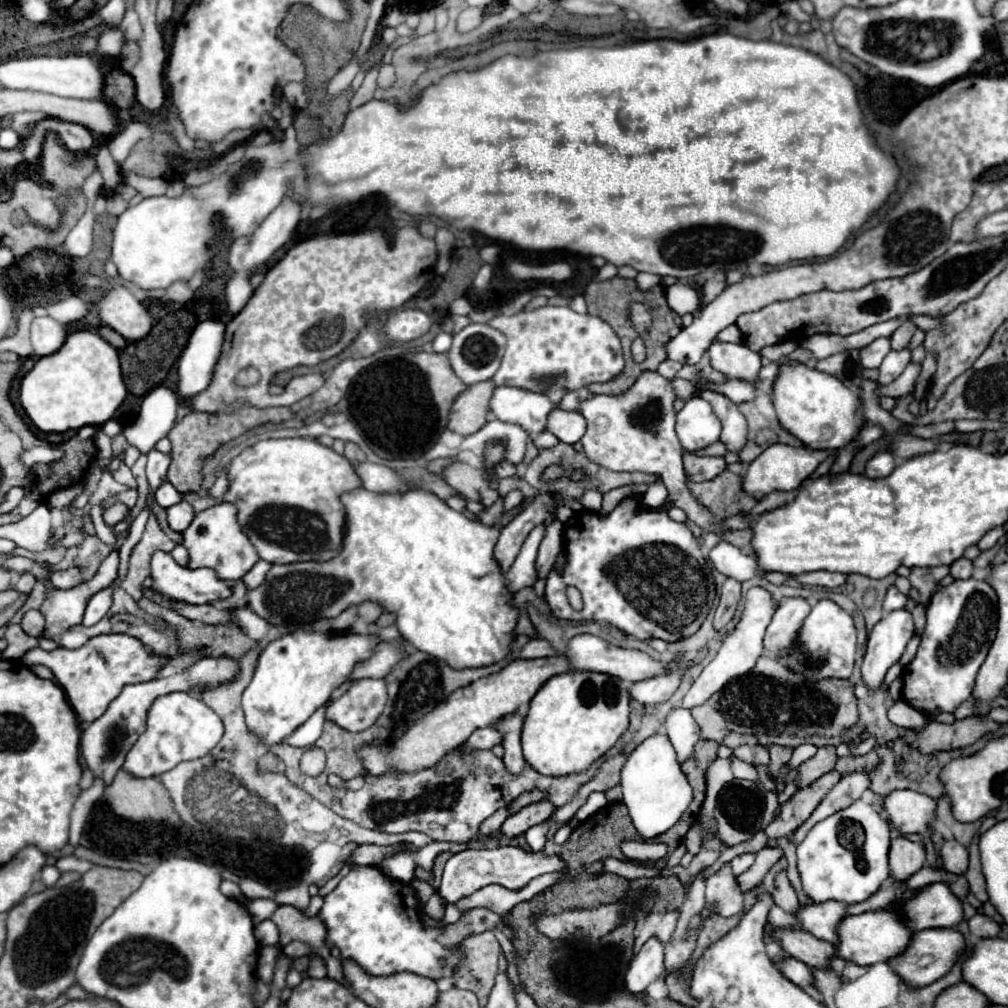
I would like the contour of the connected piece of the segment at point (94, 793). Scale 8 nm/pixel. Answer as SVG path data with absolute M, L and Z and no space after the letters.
M96 780L88 790L84 790L76 804L74 804L74 810L70 814L70 844L72 846L78 846L80 842L80 836L82 836L82 830L84 830L84 824L86 824L86 818L94 806L94 802L102 796L104 792L104 784L102 780Z

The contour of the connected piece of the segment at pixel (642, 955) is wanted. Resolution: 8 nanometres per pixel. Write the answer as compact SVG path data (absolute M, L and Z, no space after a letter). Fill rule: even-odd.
M650 938L642 950L632 958L626 974L624 986L632 994L640 994L646 990L650 982L664 974L664 948L656 938Z

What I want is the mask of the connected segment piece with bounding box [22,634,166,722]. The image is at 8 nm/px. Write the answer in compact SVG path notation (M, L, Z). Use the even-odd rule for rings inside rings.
M100 634L90 638L84 646L76 650L56 648L46 652L42 648L34 648L22 656L24 664L44 664L54 672L54 678L66 692L66 698L76 712L78 720L94 722L100 718L108 704L120 694L126 684L148 682L156 676L160 666L166 662L164 658L152 656L144 650L142 642L126 634Z

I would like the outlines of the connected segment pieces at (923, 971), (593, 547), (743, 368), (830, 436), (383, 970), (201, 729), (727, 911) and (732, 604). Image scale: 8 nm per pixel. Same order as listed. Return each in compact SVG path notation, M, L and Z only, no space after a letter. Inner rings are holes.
M956 928L920 930L912 936L910 946L898 958L892 958L888 964L908 986L920 988L920 986L928 986L928 984L936 982L938 978L946 976L952 970L952 966L956 964L956 960L962 956L964 950L966 950L964 936Z
M624 498L606 518L600 518L596 512L576 512L564 524L564 552L568 558L564 572L560 574L552 570L548 574L544 592L552 614L560 620L608 622L644 642L652 638L678 642L696 634L706 620L704 606L708 592L714 590L714 576L706 566L698 538L686 524L674 522L666 510L644 510L636 498ZM568 586L576 586L580 590L584 602L582 610L574 610L570 606L566 598Z
M712 342L708 348L712 368L722 372L730 380L746 380L750 384L758 382L758 372L762 368L760 354L752 352L746 344L724 344Z
M806 364L784 366L774 384L774 408L780 424L812 450L842 450L854 442L862 430L860 406L858 392Z
M376 866L352 868L340 884L324 896L316 918L326 926L326 946L330 950L338 948L342 960L356 962L370 976L412 972L432 980L452 978L466 958L462 946L458 946L454 954L446 954L446 946L438 942L442 926L424 924L414 888L384 876Z
M170 692L154 700L148 710L146 732L140 734L136 744L126 756L124 770L134 778L154 778L172 770L182 760L194 760L206 756L222 738L224 726L218 714L202 700L188 696L186 692Z
M728 864L706 880L706 902L710 902L716 914L724 918L744 914L744 896L738 890L736 878Z
M728 578L726 584L722 586L720 604L718 604L718 610L716 610L716 616L714 616L714 628L716 630L726 628L726 624L734 618L734 612L736 612L736 606L738 606L740 598L742 598L740 582Z

